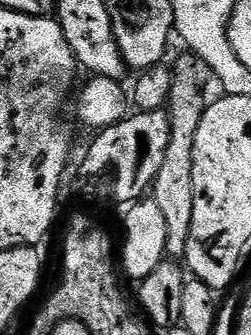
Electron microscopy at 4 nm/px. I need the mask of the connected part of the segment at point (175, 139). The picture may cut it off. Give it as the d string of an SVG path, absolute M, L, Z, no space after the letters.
M194 55L179 57L171 69L171 90L166 103L167 117L171 120L169 151L165 151L165 163L157 171L153 186L153 200L165 215L166 256L183 259L187 256L187 240L193 227L193 142L197 140L197 127L209 104L207 81L212 80L209 67Z

